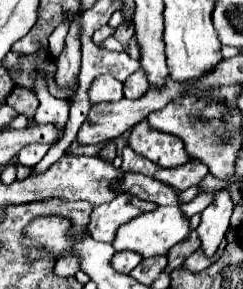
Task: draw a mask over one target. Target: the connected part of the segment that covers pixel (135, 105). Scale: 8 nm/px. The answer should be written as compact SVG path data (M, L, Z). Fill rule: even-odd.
M167 78L167 88L163 90L155 90L155 88L149 88L147 94L139 100L127 100L127 98L121 98L117 102L99 102L99 104L93 104L91 110L89 110L89 116L87 120L83 122L79 134L77 134L77 142L87 146L87 144L101 144L101 142L109 142L117 136L121 136L123 132L131 130L135 124L139 124L143 118L147 118L151 112L163 108L167 102L171 102L175 96L183 96L185 88L181 88L181 84L173 82L171 78Z

